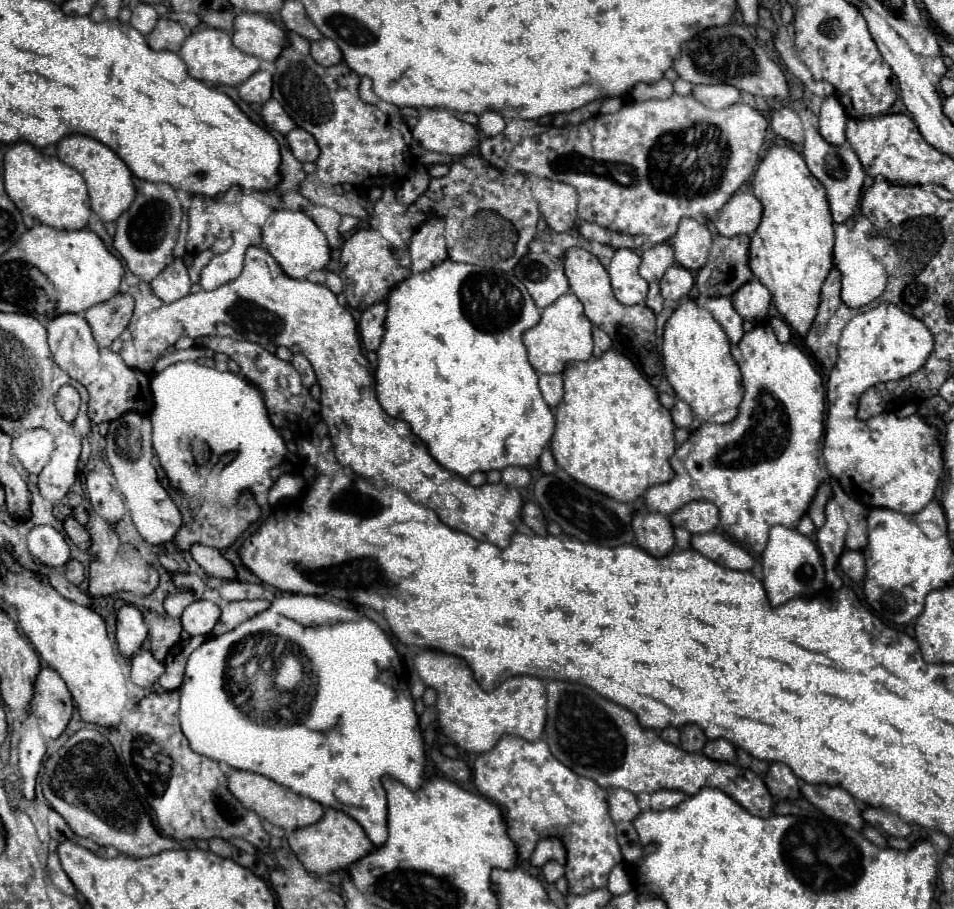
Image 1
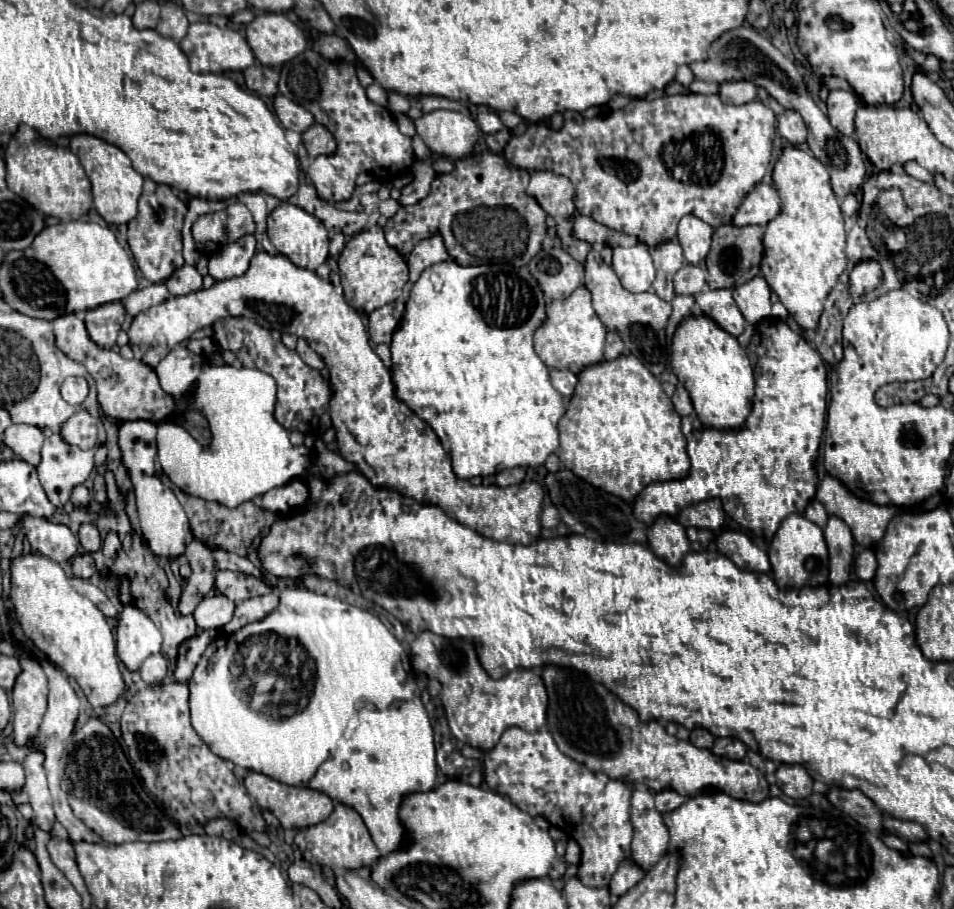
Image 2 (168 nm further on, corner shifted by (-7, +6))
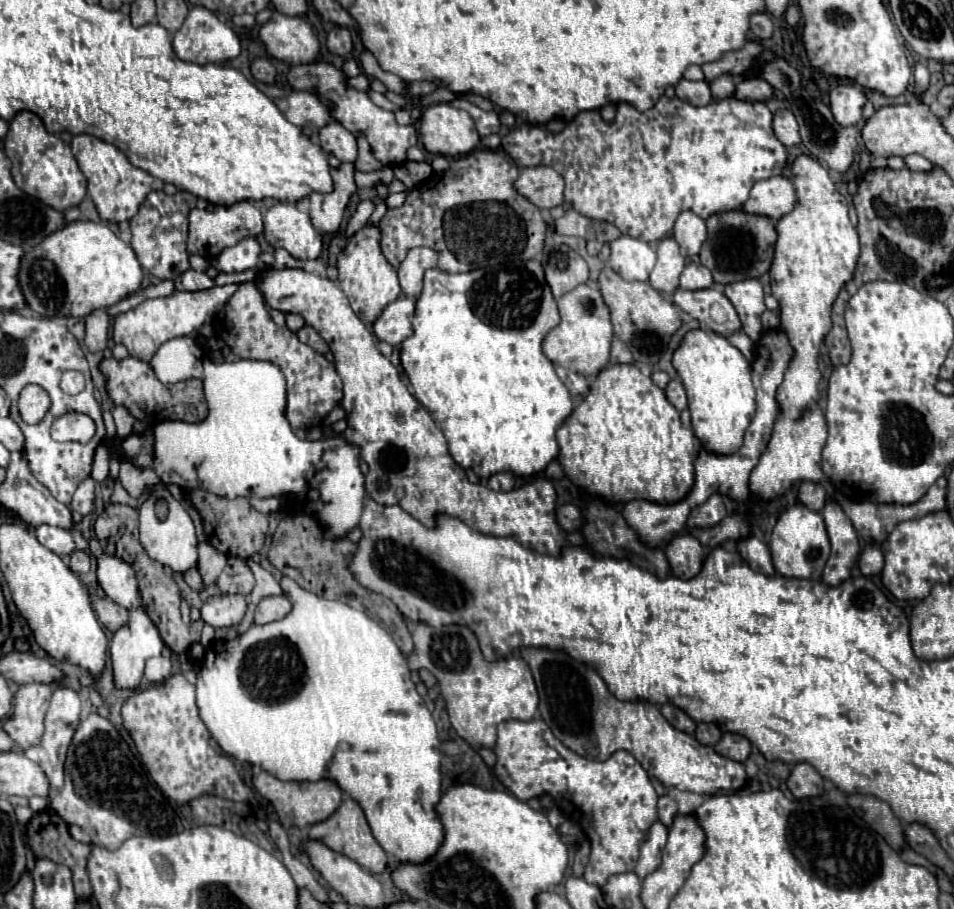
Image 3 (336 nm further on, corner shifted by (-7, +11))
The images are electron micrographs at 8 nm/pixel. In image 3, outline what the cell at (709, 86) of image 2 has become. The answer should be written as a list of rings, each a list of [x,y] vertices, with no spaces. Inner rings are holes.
[[[721,75],[721,77],[717,77],[715,81],[709,83],[711,93],[713,93],[715,99],[721,99],[721,97],[733,97],[733,85],[735,85],[735,81],[733,81],[731,75]]]

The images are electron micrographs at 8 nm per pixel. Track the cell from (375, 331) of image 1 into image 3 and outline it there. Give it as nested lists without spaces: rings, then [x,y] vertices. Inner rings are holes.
[[[401,295],[389,303],[379,319],[373,323],[373,331],[379,341],[389,345],[399,345],[405,337],[411,335],[411,317],[415,311],[415,299]]]

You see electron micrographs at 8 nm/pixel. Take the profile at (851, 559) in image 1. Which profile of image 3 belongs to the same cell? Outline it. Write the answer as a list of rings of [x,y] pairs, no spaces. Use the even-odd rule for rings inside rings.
[[[867,545],[859,557],[859,570],[864,576],[877,575],[883,569],[883,553],[875,545]]]

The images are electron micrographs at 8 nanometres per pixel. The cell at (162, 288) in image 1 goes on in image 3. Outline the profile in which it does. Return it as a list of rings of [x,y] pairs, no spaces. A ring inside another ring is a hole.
[[[187,269],[175,279],[175,289],[179,289],[179,291],[201,291],[201,289],[209,289],[213,285],[215,285],[213,279],[209,279],[205,273],[199,273],[195,269]]]

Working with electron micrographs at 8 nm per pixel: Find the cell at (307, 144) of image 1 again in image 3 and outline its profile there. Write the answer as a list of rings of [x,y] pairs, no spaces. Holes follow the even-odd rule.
[[[331,121],[325,127],[321,127],[319,133],[317,133],[317,139],[319,139],[321,149],[327,155],[337,157],[339,161],[349,161],[349,163],[355,161],[355,157],[357,157],[357,141],[337,121]]]

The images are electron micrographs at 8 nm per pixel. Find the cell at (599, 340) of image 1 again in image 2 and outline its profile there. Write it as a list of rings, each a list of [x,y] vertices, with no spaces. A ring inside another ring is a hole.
[[[607,334],[607,348],[605,348],[605,360],[615,360],[623,356],[623,342],[619,334]]]

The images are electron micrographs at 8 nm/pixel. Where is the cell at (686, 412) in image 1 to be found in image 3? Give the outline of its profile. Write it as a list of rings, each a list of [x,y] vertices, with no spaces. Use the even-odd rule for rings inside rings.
[[[671,379],[669,385],[667,385],[667,389],[665,389],[665,393],[667,393],[667,399],[671,401],[671,405],[673,405],[677,411],[687,409],[685,387],[683,387],[683,383],[681,383],[679,379]]]

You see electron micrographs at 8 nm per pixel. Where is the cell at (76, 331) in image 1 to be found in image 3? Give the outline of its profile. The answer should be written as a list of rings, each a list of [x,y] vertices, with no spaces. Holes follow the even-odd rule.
[[[103,357],[99,361],[99,371],[105,377],[105,387],[115,405],[125,407],[135,419],[145,421],[149,425],[157,425],[161,421],[191,421],[191,423],[201,423],[207,417],[207,403],[203,397],[203,381],[185,381],[177,385],[163,385],[149,363],[137,359],[137,357],[125,357],[121,361],[113,357]],[[193,385],[197,387],[197,405],[189,405],[195,397],[189,395],[193,391]],[[187,391],[187,393],[185,393]]]

